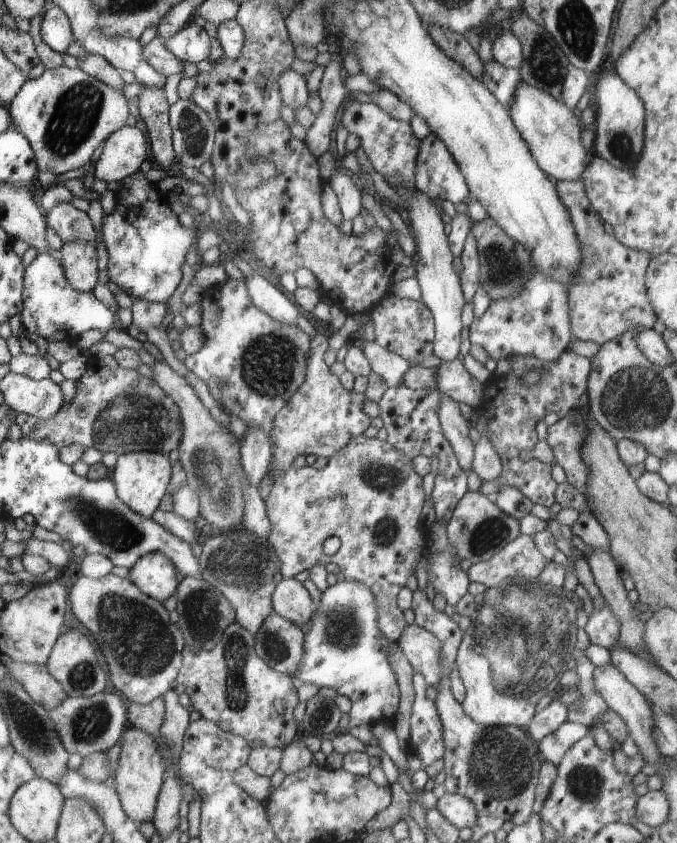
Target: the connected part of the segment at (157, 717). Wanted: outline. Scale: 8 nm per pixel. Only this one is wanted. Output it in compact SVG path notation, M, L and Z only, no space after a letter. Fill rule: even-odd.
M163 695L148 704L127 703L127 717L132 727L138 727L155 738L159 736L160 725L164 720L165 700Z

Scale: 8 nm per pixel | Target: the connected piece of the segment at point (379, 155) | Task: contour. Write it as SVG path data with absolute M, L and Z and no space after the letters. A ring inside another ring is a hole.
M347 100L342 116L338 116L340 125L348 130L349 134L360 137L362 150L372 162L376 172L386 178L392 188L412 183L415 179L415 166L420 139L414 136L409 122L399 121L386 114L374 103L361 103Z

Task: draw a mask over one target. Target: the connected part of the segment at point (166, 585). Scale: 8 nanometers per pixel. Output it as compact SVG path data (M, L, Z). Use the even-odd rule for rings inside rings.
M149 552L129 569L128 578L141 587L142 592L164 602L168 596L177 592L179 584L176 569L164 553Z

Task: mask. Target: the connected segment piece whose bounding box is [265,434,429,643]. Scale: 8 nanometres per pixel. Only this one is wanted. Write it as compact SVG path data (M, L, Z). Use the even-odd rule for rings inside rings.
M363 434L352 437L346 446L329 458L322 469L311 466L298 469L291 465L287 471L275 477L265 501L271 522L271 533L267 539L280 559L283 578L293 578L314 565L334 562L347 581L359 582L372 591L377 600L378 628L384 637L396 643L408 626L403 610L397 605L397 594L404 588L407 578L414 574L414 568L426 550L424 537L429 534L420 523L420 513L426 502L422 479L414 470L412 461L401 450L388 441ZM330 536L340 538L341 542L334 555L326 555L322 551L324 540Z

